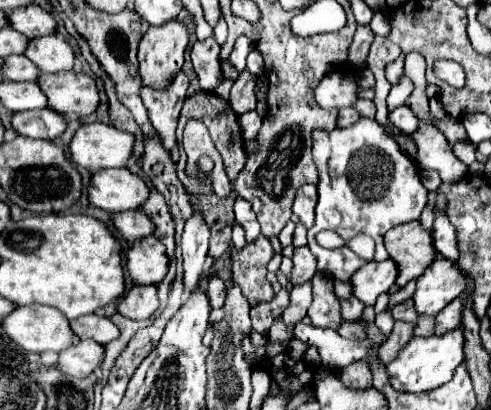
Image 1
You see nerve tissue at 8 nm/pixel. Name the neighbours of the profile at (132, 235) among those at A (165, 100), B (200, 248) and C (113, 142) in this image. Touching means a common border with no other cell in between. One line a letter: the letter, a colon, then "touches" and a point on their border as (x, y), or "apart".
A: apart
B: apart
C: apart

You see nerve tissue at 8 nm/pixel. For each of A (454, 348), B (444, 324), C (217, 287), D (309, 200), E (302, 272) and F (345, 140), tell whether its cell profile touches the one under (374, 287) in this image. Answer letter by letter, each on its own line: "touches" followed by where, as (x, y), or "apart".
A: apart
B: apart
C: apart
D: apart
E: apart
F: touches (356, 271)

